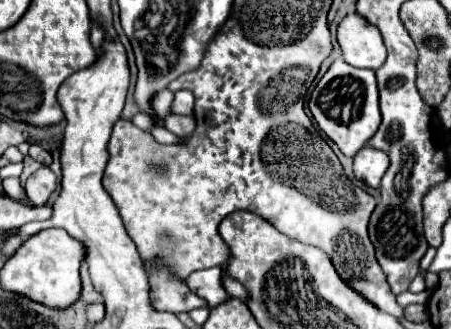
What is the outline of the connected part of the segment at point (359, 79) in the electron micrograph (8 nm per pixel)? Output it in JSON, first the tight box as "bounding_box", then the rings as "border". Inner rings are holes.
{"bounding_box":[309,59,381,157],"border":[[[337,59],[313,89],[309,97],[309,111],[319,129],[341,149],[341,153],[353,157],[375,135],[381,123],[375,71],[351,67],[343,59]]]}

